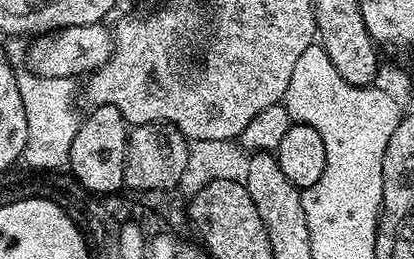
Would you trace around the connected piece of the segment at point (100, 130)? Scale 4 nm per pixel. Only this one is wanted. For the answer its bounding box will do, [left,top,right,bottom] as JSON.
[68,105,128,196]

